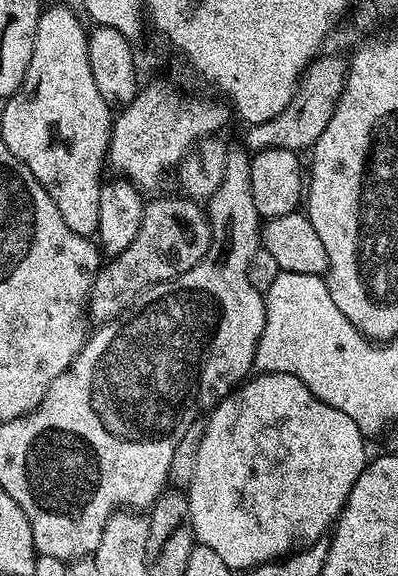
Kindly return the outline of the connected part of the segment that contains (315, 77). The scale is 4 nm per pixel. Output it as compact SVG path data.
M318 57L309 64L297 85L297 92L291 97L287 109L283 109L271 121L252 124L245 135L244 146L250 152L267 149L287 149L298 153L308 152L323 137L323 129L327 129L327 121L331 121L331 113L335 113L335 103L341 95L343 75L333 68L333 63L324 57Z

